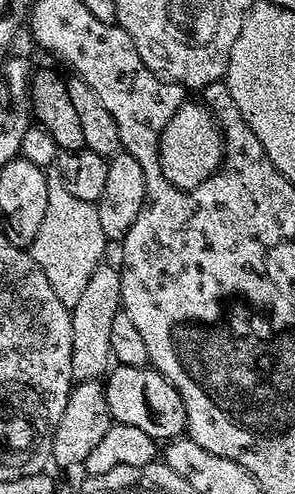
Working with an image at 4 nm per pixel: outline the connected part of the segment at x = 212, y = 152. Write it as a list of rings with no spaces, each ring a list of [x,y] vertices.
[[[187,99],[164,127],[158,143],[161,172],[182,191],[192,191],[216,172],[224,160],[224,136],[214,112],[202,102]]]

